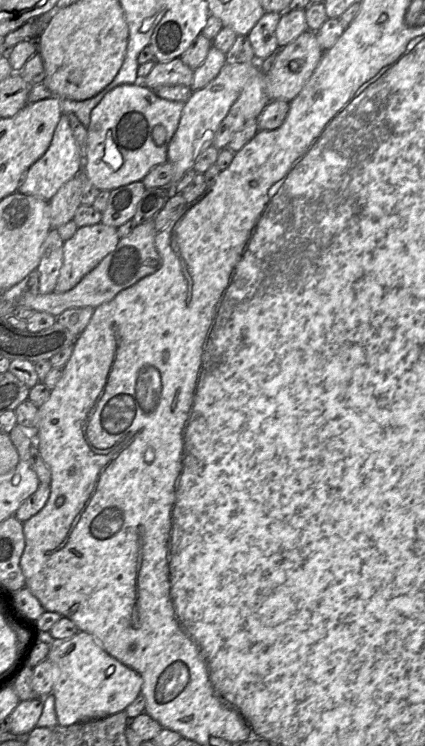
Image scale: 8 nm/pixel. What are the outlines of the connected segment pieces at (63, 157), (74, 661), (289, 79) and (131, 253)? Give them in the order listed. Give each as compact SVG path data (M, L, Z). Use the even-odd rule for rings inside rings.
M68 114L61 116L49 148L45 154L28 169L17 190L18 193L34 196L49 202L65 183L81 172L82 159L79 155L67 117Z
M78 631L73 637L50 646L47 659L55 665L55 683L52 694L58 724L69 726L75 723L105 718L124 711L141 693L143 679L139 673L109 655L90 634Z
M310 29L281 47L266 73L267 93L271 100L292 101L318 66L324 50Z
M153 221L136 226L128 236L120 239L115 250L84 276L74 288L60 294L51 292L49 294L24 295L17 300L17 306L29 308L34 312L46 312L57 317L67 309L96 308L111 301L118 293L152 275L160 268L160 257L155 248L156 234Z

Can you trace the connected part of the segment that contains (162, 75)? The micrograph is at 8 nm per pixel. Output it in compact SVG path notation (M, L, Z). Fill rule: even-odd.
M181 57L169 62L158 62L147 77L140 79L143 83L155 89L162 85L191 86L195 69L185 64Z

